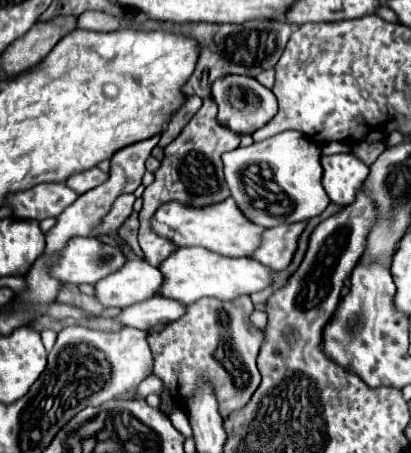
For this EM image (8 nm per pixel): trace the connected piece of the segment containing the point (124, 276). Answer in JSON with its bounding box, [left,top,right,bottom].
[95,259,163,307]

